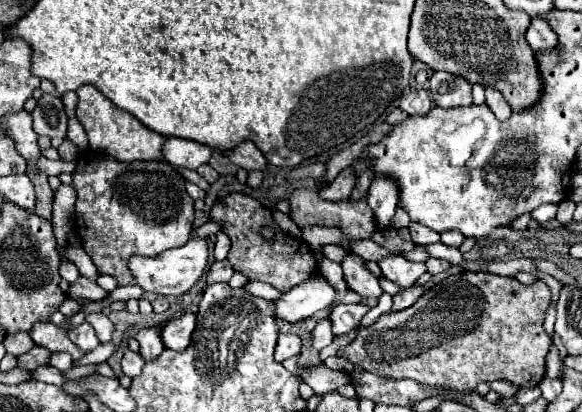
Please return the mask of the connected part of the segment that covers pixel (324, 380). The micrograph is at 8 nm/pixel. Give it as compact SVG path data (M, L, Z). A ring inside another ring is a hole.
M323 364L309 366L309 372L307 372L307 368L297 368L297 374L299 374L299 378L305 384L309 384L315 390L315 394L325 394L325 392L337 390L341 386L353 384L351 382L351 376L347 372L331 370L331 368L323 366Z

